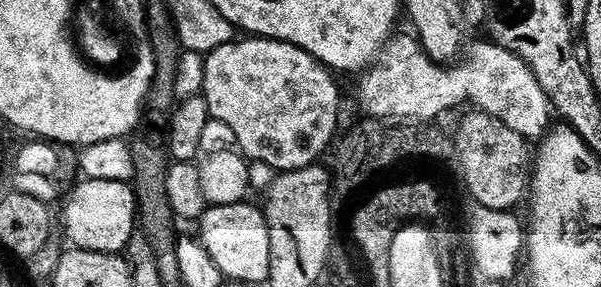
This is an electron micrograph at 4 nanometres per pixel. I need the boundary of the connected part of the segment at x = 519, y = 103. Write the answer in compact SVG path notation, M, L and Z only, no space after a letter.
M399 33L389 37L380 50L380 56L359 74L356 89L368 112L365 114L376 119L428 123L439 113L456 109L469 101L469 106L496 116L525 139L540 139L548 132L554 118L552 104L548 102L546 91L538 87L534 71L530 71L527 63L514 51L485 39L474 42L472 46L469 44L459 59L441 63L430 59L415 36Z

